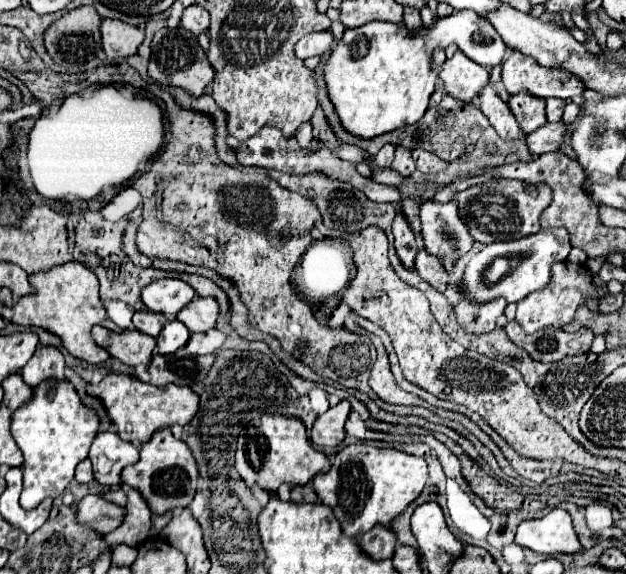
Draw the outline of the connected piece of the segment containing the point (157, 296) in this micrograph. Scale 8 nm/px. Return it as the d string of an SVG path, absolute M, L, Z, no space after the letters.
M170 278L170 280L156 280L148 284L142 290L142 302L150 312L160 312L164 316L174 316L178 310L182 310L196 292L182 280Z

